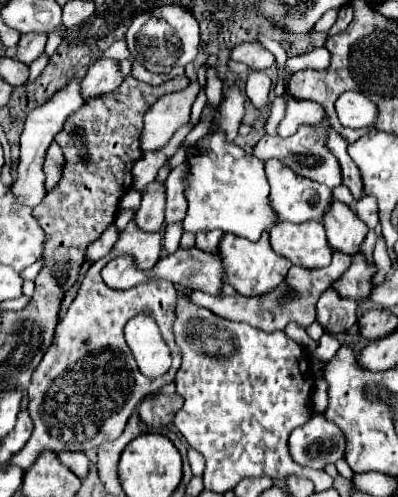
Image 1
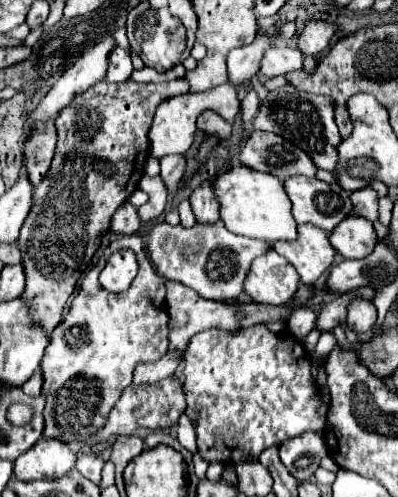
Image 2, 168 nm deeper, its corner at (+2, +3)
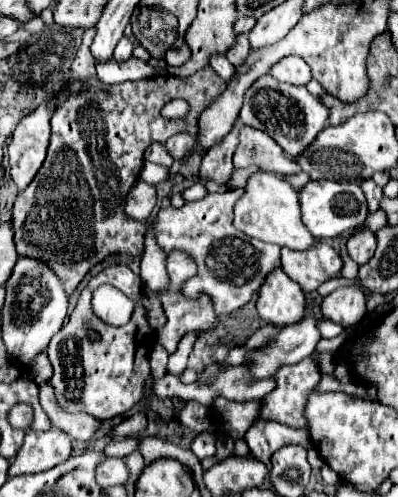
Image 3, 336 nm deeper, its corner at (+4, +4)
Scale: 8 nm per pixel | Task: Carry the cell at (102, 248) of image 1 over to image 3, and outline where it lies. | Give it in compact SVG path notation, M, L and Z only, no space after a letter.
M142 180L126 196L126 216L128 218L146 220L152 214L154 206L156 206L156 188Z

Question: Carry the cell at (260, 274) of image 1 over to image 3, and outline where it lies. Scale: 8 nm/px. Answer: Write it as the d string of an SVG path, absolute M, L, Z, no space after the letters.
M282 268L272 270L266 282L258 290L256 308L262 320L276 326L288 326L302 318L306 308L306 296L302 288L288 278Z

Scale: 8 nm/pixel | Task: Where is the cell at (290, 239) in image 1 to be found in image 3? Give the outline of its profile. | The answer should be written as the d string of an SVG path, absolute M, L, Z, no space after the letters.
M318 242L304 252L292 252L282 248L282 270L300 284L304 292L314 292L322 282L336 278L342 268L340 254L326 242Z

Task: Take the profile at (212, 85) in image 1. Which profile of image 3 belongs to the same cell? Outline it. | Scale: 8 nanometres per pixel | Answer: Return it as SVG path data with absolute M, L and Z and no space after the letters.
M204 68L192 74L190 78L184 79L182 86L182 96L190 104L190 114L184 120L170 122L160 116L162 106L170 102L170 80L180 78L158 76L158 80L146 78L108 86L98 80L98 76L94 76L88 80L88 88L84 92L70 94L70 98L66 98L66 102L62 102L62 106L58 106L52 116L52 140L48 156L36 178L28 184L26 190L16 196L12 228L18 254L46 262L46 266L50 266L54 274L58 274L58 280L68 294L74 292L86 272L108 254L122 252L128 256L140 256L144 252L146 226L144 222L130 220L124 214L124 200L130 188L138 182L146 148L152 142L166 142L178 132L190 132L190 136L198 138L198 118L202 114L202 108L210 106L218 98L218 94L226 90L226 82L212 68Z

